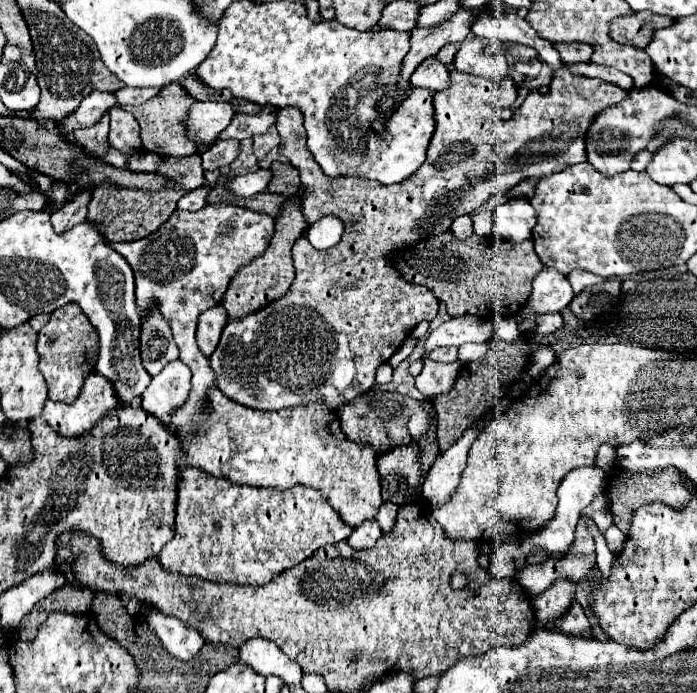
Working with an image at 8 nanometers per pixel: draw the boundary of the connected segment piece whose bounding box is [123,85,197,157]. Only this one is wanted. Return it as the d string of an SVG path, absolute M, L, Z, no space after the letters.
M169 85L169 87L161 89L161 95L149 99L147 103L123 107L123 109L133 113L133 117L137 119L137 123L141 127L141 143L143 143L141 147L145 151L161 155L161 157L169 157L169 155L171 157L185 157L185 155L193 155L197 151L195 143L189 141L189 137L185 135L185 127L181 123L187 117L187 111L193 103L195 103L195 99L189 97L181 85Z

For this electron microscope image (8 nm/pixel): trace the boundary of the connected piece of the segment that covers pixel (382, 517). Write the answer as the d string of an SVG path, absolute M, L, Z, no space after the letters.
M391 501L383 503L383 507L379 509L379 513L377 513L377 517L375 517L375 519L377 519L379 527L383 529L383 533L389 533L389 531L393 529L397 511L399 511L399 505L395 505L395 503L391 503Z

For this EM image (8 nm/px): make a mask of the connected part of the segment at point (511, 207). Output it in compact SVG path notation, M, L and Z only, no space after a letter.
M509 199L507 203L498 205L493 212L493 238L513 243L521 243L531 239L531 229L535 227L535 209L527 199Z

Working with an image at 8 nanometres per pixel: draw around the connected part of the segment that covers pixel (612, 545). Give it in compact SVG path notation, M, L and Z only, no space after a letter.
M611 525L607 531L605 531L605 539L607 539L607 547L611 549L611 553L615 553L615 555L619 555L621 551L623 551L623 547L625 547L625 533L623 531L619 531L615 525Z

